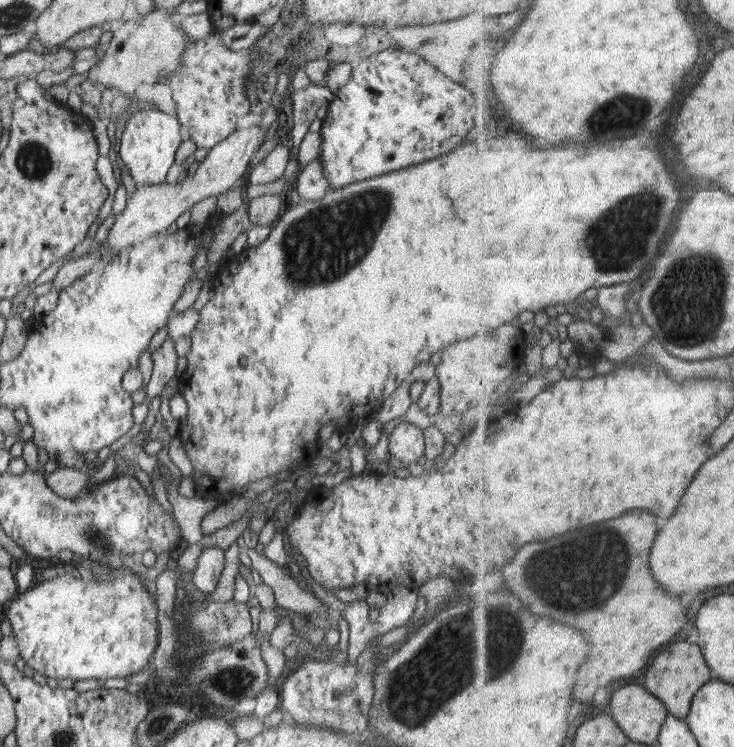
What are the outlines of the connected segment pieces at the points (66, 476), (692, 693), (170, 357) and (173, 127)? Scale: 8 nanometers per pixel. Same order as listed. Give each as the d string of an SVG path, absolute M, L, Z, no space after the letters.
M61 467L48 474L45 481L58 496L70 500L70 498L75 499L78 493L86 488L86 482L89 482L90 475L91 473L85 469Z
M686 640L666 646L666 650L663 650L652 664L652 670L648 672L644 686L666 701L672 714L686 719L691 715L695 698L702 687L715 680L717 680L716 672L708 662L702 645Z
M166 337L162 346L158 348L151 357L153 358L153 373L145 388L145 395L148 398L160 396L166 383L175 375L178 356L175 350L175 343L170 337Z
M146 105L133 109L132 116L122 134L118 152L138 186L165 182L166 174L176 158L176 151L183 142L178 122L179 120L176 120L174 116L168 116L160 110L151 110Z

